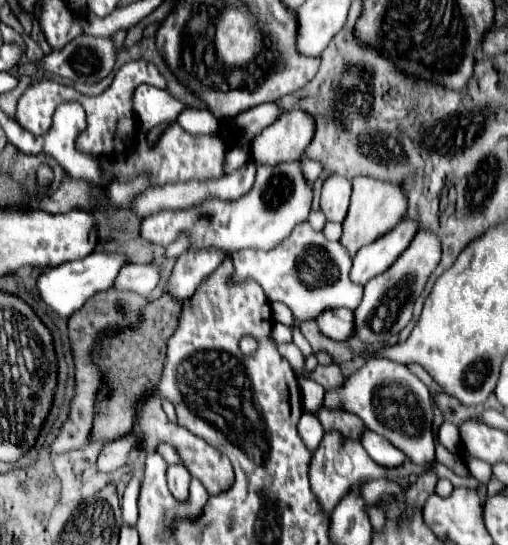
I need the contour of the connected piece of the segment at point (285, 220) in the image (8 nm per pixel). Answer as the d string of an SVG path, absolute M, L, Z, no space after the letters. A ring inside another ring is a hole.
M284 162L278 166L258 166L254 188L244 196L244 200L234 200L234 204L224 204L222 200L206 200L204 204L190 208L190 210L164 210L158 214L152 214L142 220L140 232L146 240L158 242L162 246L168 246L176 240L180 232L188 232L192 238L192 248L208 248L208 244L216 244L216 248L228 248L228 252L236 252L242 248L274 248L292 232L292 228L300 222L308 220L310 208L312 208L312 186L306 182L300 170L300 162Z

